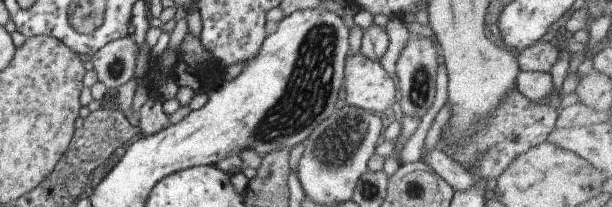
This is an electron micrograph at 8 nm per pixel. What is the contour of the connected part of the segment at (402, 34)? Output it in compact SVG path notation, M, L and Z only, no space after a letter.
M392 17L385 26L387 51L380 60L381 67L387 72L395 73L395 61L398 60L405 44L409 41L411 29L409 23L398 17Z

